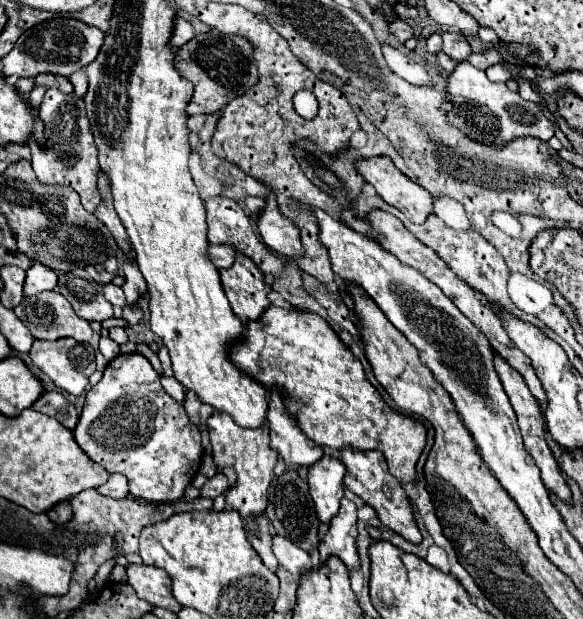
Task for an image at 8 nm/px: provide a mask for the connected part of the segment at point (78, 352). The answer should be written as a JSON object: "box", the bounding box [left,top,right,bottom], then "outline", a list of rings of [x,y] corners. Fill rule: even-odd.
{"box":[30,337,96,395],"outline":[[[72,337],[34,341],[30,357],[38,369],[70,395],[80,395],[88,385],[88,377],[96,371],[94,347]]]}

